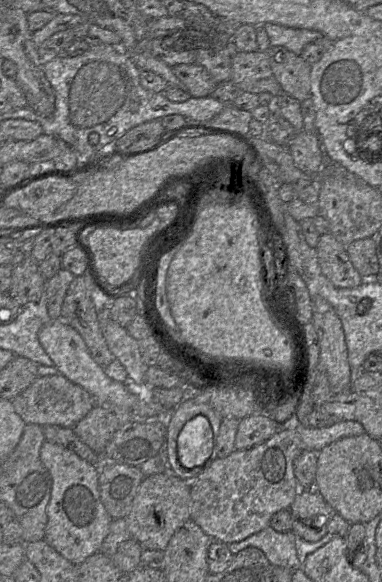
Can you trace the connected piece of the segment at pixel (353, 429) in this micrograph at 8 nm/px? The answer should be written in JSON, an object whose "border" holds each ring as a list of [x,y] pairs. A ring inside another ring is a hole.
{"border":[[[345,420],[322,428],[297,426],[297,432],[302,443],[302,450],[312,450],[318,453],[332,442],[361,435],[365,433],[365,430],[359,422]]]}

